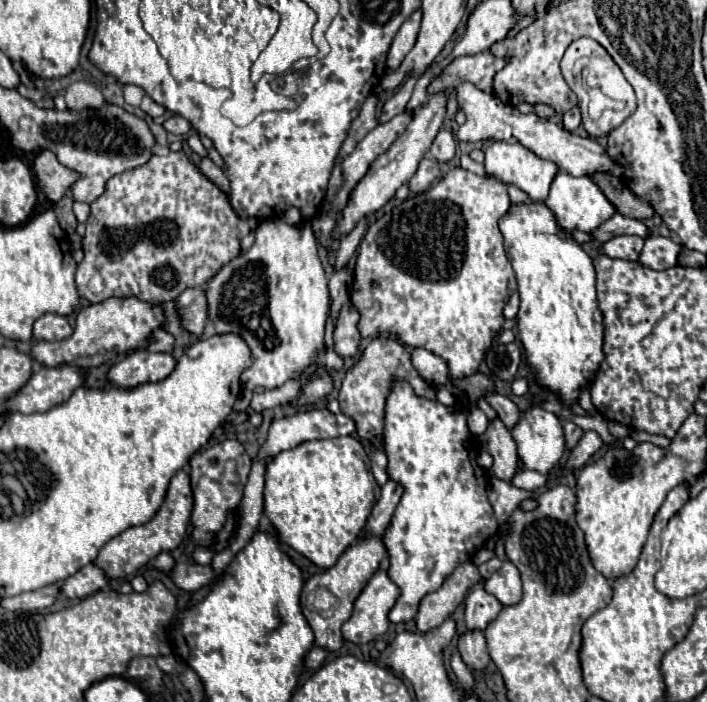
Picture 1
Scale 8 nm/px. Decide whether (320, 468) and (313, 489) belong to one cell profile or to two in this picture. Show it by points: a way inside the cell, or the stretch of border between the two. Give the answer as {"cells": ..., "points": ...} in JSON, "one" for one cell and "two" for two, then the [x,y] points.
{"cells":"one","points":[[311,476]]}

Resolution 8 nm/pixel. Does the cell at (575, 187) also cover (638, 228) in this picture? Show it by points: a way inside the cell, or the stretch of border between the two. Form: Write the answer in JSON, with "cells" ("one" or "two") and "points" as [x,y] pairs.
{"cells":"two","points":[[590,233],[599,228],[603,222],[609,220],[616,211]]}

